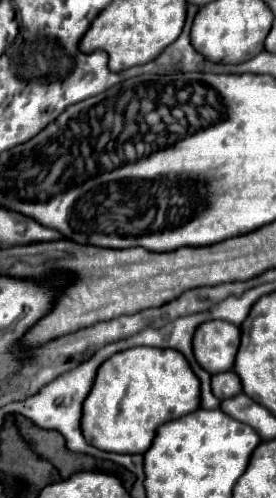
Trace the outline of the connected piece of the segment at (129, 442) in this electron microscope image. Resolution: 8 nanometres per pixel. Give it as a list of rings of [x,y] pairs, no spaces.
[[[133,347],[109,357],[95,375],[93,389],[85,399],[83,435],[97,449],[113,453],[145,453],[157,435],[161,423],[169,419],[183,417],[197,411],[201,405],[201,383],[187,359],[175,349],[155,349],[155,347]]]

